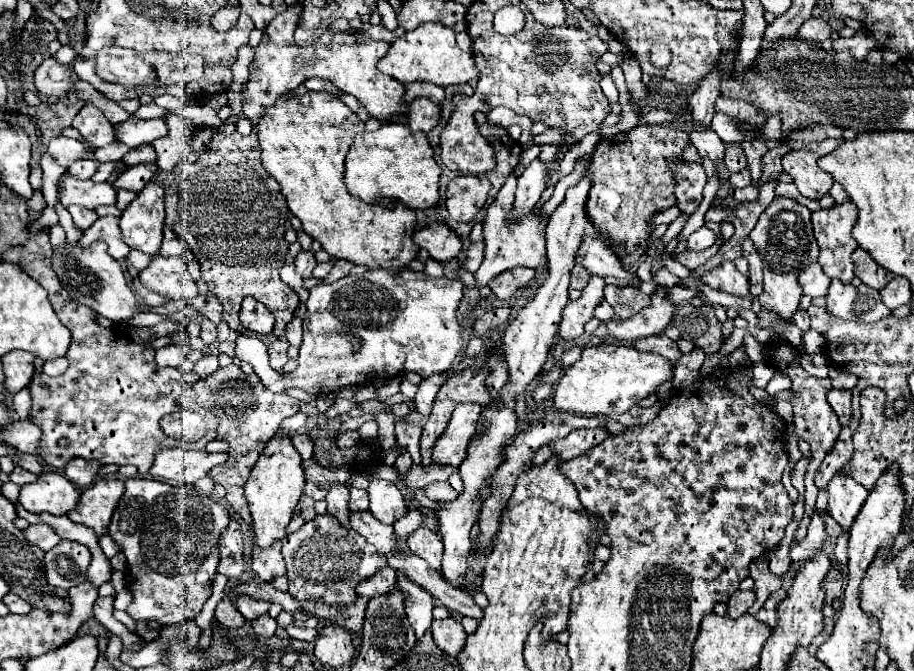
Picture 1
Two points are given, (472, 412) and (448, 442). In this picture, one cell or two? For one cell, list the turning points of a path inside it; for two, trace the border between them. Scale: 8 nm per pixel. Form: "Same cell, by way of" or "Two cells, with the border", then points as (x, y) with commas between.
Same cell, by way of (460, 427)

